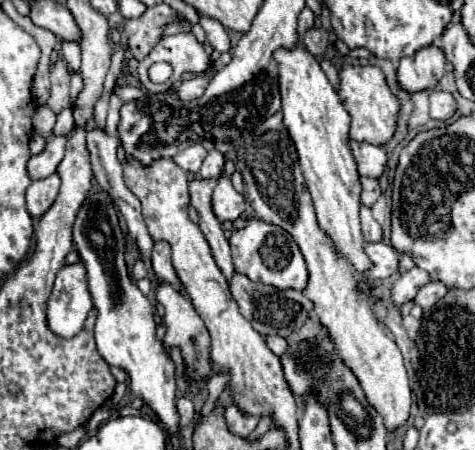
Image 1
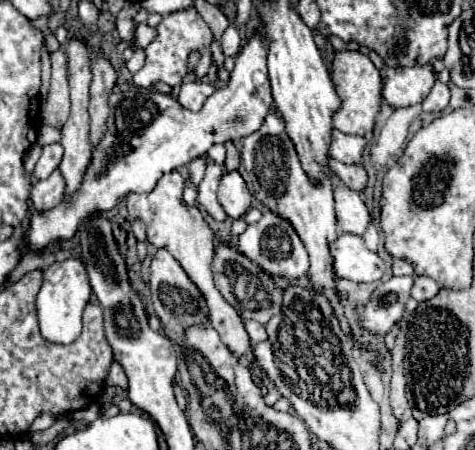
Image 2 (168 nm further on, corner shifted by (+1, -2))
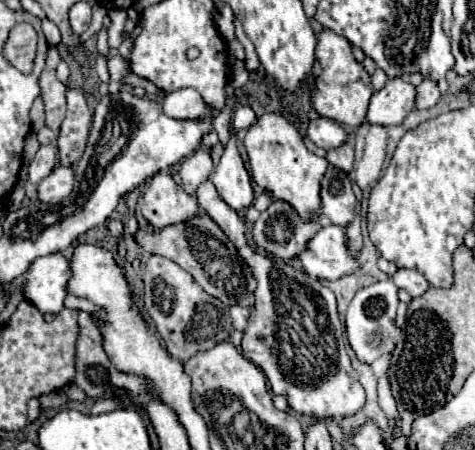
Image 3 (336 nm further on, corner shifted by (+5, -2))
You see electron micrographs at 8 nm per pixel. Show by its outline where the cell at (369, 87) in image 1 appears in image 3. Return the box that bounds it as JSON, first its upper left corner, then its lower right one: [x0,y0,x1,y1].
[309,28,373,130]

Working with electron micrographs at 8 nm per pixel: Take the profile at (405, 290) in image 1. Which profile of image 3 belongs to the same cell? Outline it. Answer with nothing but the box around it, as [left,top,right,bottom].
[345,278,397,364]

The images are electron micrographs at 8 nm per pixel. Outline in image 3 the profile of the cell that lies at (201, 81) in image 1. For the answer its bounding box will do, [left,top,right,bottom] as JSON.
[163,88,209,120]

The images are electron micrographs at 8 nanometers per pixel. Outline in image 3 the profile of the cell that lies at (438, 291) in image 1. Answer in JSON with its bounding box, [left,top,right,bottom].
[391,268,429,298]

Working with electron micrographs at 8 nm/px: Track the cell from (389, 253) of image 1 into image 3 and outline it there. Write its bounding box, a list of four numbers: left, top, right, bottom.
[299,226,359,280]

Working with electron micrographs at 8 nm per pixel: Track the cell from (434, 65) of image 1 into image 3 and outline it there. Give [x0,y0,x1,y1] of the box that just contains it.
[367,78,415,126]

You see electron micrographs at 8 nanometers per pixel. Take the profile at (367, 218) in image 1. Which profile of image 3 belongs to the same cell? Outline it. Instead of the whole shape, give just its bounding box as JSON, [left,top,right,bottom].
[321,166,355,226]

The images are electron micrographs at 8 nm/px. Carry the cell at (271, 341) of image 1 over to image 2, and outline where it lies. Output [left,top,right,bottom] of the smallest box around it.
[245,320,267,342]

